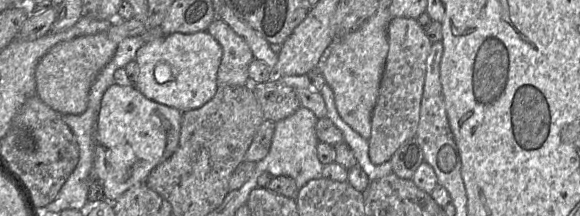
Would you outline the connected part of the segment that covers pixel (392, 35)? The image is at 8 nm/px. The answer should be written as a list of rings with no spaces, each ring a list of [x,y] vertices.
[[[391,18],[387,28],[387,36],[389,50],[380,82],[379,94],[372,112],[371,136],[368,140],[368,155],[375,165],[388,162],[395,151],[417,133],[426,59],[432,45],[418,20],[412,18]]]

